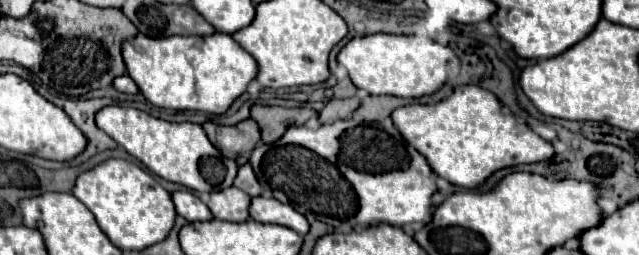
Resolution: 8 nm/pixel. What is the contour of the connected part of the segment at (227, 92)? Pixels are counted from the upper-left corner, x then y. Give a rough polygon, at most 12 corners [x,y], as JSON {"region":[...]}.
{"region":[[229,34],[123,42],[157,108],[223,114],[257,74]]}

